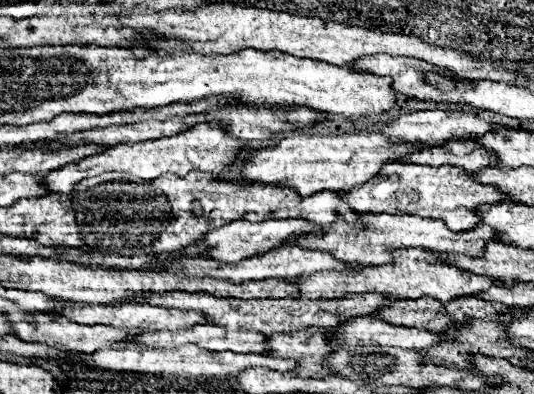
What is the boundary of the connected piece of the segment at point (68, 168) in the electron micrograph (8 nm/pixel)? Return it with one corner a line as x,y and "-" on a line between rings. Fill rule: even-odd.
198,123
186,131
180,131
172,137
152,139
144,143
118,143
114,147
106,147
102,153
84,157
82,161
74,165
64,165
62,169
52,169
46,175
46,195
50,193
72,193
74,185
86,177
94,177
106,171
120,171
128,173
134,179
156,179
164,173
176,173
178,177
184,177
190,171
206,171
212,173
212,177
222,175
222,167
230,165
238,153
238,149
244,147
240,139
234,139
222,131
220,123

